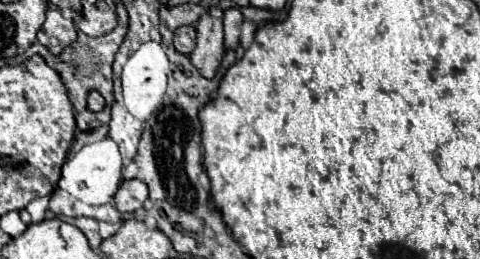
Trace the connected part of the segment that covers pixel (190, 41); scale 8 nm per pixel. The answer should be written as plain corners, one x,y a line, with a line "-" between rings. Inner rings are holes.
180,26
174,32
174,48
180,54
190,54
196,46
196,30
192,26

